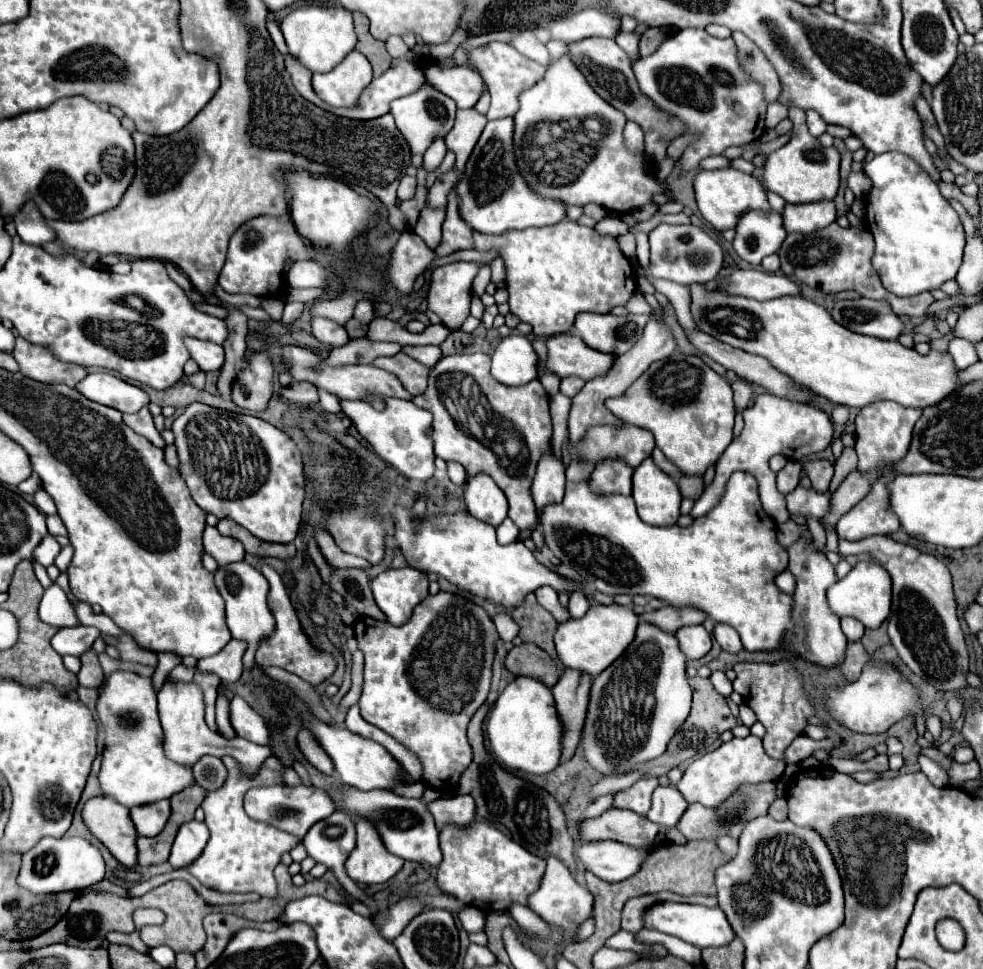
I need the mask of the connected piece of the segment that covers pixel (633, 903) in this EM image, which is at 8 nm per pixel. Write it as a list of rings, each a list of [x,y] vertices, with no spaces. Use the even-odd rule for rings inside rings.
[[[661,891],[661,893],[649,893],[643,897],[631,899],[623,907],[623,919],[621,919],[621,929],[627,929],[631,933],[637,933],[643,929],[643,911],[649,909],[651,905],[661,903],[661,901],[675,901],[675,893],[671,891]]]

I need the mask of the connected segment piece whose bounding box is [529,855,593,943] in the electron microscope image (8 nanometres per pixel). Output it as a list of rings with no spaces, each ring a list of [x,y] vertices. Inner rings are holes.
[[[549,857],[547,859],[547,871],[545,871],[545,877],[543,877],[543,883],[539,887],[539,891],[535,891],[535,895],[531,895],[529,899],[529,907],[541,915],[547,923],[555,925],[555,927],[561,927],[563,931],[563,939],[565,943],[571,943],[579,925],[591,915],[593,911],[593,895],[589,893],[587,887],[579,885],[573,877],[573,873],[569,871],[569,867],[557,859],[557,857]]]

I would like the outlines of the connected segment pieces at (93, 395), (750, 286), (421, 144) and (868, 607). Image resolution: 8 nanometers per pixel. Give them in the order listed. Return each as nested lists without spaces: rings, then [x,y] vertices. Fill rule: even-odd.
[[[111,373],[87,375],[77,385],[77,391],[95,403],[119,409],[121,413],[137,413],[141,407],[149,405],[149,395],[141,387],[131,385]]]
[[[735,271],[727,279],[717,283],[719,289],[725,289],[727,293],[751,297],[757,301],[767,301],[775,297],[785,297],[785,295],[799,295],[801,289],[799,285],[789,279],[783,273],[765,273],[765,271]]]
[[[421,85],[415,93],[409,93],[391,103],[391,113],[395,117],[395,123],[399,131],[403,131],[403,137],[407,139],[407,143],[411,143],[413,153],[425,153],[427,147],[437,137],[445,137],[455,123],[455,111],[457,111],[455,103],[447,95],[443,95],[441,91],[429,85]]]
[[[857,563],[843,579],[839,579],[829,591],[829,607],[839,617],[853,617],[861,621],[867,629],[877,629],[887,617],[891,607],[891,577],[879,563]]]

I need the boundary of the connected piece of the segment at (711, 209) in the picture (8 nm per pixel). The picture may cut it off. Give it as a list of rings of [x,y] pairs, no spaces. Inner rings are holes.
[[[719,169],[719,171],[701,171],[695,177],[695,195],[697,195],[697,205],[701,215],[719,231],[733,229],[737,221],[741,219],[743,213],[749,209],[759,209],[759,211],[769,211],[771,205],[767,201],[767,191],[761,185],[761,181],[753,175],[747,175],[737,169]]]

